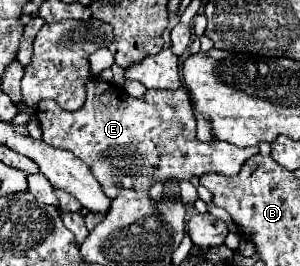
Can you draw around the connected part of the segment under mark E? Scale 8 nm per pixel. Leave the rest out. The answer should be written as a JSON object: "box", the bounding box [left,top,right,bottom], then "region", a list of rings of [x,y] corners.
{"box":[36,78,258,198],"region":[[[96,78],[86,84],[86,96],[88,96],[86,104],[78,112],[66,112],[54,100],[42,100],[36,106],[36,116],[42,130],[42,140],[54,148],[70,150],[74,152],[74,156],[84,160],[108,198],[116,198],[122,190],[150,192],[152,184],[156,182],[192,180],[194,176],[202,176],[204,172],[220,172],[222,176],[236,176],[242,164],[258,152],[258,146],[238,148],[238,146],[230,146],[230,142],[218,142],[218,140],[212,140],[210,144],[202,144],[196,138],[196,118],[190,110],[188,94],[182,88],[146,90],[142,98],[132,98],[124,92],[124,88]]]}

